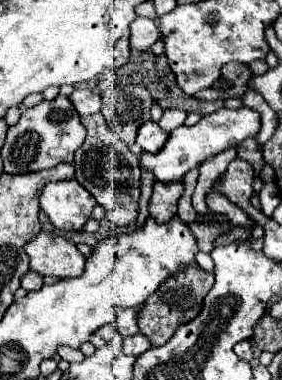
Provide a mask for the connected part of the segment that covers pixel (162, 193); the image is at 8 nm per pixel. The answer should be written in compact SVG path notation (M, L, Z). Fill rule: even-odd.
M154 184L154 194L150 198L150 216L164 224L176 216L178 198L182 196L182 184Z

